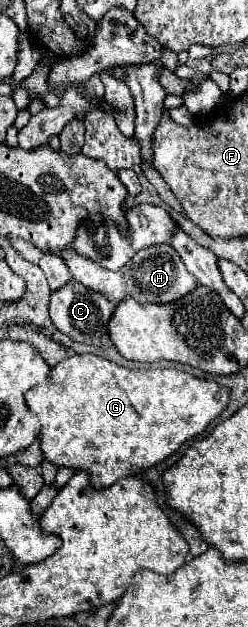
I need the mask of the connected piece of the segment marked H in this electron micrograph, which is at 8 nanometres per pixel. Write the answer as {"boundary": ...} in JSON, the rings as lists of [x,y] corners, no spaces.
{"boundary":[[[155,244],[155,246],[143,248],[119,272],[109,272],[105,268],[99,268],[97,262],[79,258],[79,254],[73,254],[73,250],[69,250],[69,248],[61,250],[59,254],[67,260],[65,264],[69,266],[69,270],[73,274],[73,280],[77,280],[85,286],[91,286],[93,290],[105,294],[115,304],[121,302],[121,298],[125,298],[125,296],[131,296],[137,302],[175,302],[197,286],[197,280],[193,278],[193,274],[189,274],[189,270],[185,268],[177,250],[169,244]]]}

